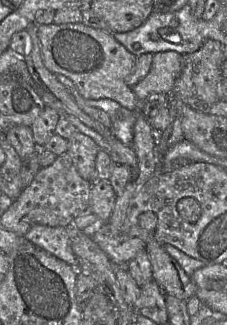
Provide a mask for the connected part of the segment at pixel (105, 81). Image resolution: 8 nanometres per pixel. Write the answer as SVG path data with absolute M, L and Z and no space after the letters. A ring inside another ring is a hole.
M81 23L40 24L37 29L42 60L54 74L68 77L85 99L112 99L121 106L139 111L141 102L128 84L137 56L130 53L112 34Z

